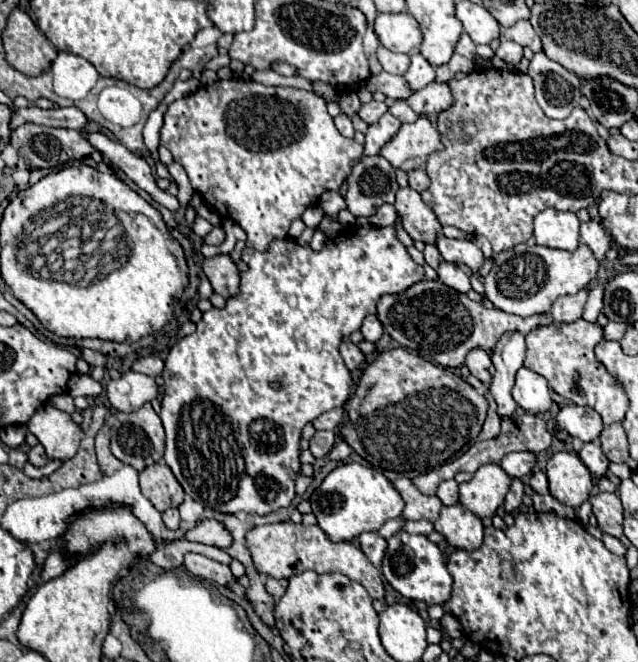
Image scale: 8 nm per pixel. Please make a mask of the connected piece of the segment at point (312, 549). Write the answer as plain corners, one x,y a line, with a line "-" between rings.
293,521
263,525
263,527
255,527
247,533
247,543
249,543
249,551
253,555
253,561
255,561
255,567
259,573
271,575
275,579
289,579
307,569
311,569
319,575
321,573
343,573
349,579
361,583
373,599
383,599
383,595
385,595
383,575
363,555
363,551
357,545
353,545
351,541
339,541
339,543
331,541
319,525
307,527
303,523
293,523

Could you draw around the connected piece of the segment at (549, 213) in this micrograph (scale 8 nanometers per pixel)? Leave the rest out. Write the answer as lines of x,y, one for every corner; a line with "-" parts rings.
543,209
535,217
535,241
551,249
575,251
579,245
579,219
569,211

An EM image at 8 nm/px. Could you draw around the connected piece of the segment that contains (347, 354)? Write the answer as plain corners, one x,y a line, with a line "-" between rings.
351,341
341,343
339,351
341,351
341,355
343,355
343,361
345,361
347,369
351,369
351,371
359,369
359,367
361,367
361,363
365,361
365,353
363,353
355,343
351,343

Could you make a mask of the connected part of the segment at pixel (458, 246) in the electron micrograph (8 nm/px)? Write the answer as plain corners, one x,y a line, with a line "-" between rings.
441,237
437,241
437,249
439,249
439,253
441,253
441,257
445,261
467,265
473,273
481,271
483,263
485,263
483,251
473,241
467,241
467,239
447,239
447,237

